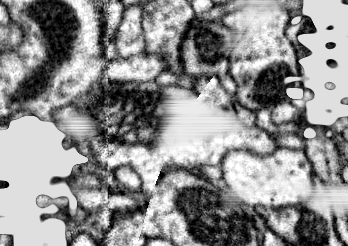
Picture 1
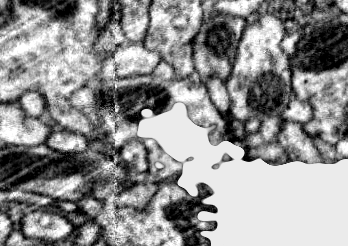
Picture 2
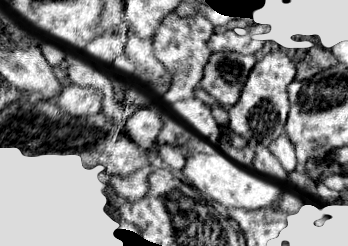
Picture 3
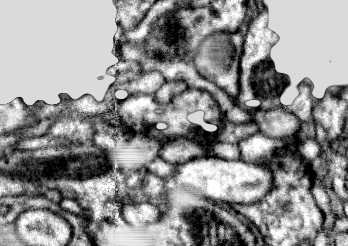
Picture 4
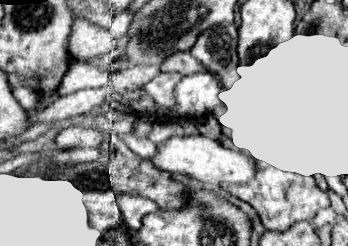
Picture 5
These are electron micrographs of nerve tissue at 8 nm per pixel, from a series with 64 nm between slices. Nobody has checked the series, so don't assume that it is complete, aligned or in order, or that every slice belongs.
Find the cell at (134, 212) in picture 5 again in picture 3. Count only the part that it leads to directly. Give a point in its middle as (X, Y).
(134, 188)

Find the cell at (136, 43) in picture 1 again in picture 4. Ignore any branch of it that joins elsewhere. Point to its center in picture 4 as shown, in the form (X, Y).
(127, 3)

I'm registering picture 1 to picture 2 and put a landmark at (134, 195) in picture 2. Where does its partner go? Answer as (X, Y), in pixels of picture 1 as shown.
(127, 210)

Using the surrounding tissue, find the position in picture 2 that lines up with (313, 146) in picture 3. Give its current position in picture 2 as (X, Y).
(329, 93)

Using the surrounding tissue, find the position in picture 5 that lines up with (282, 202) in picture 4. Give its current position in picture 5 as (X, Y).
(279, 187)

